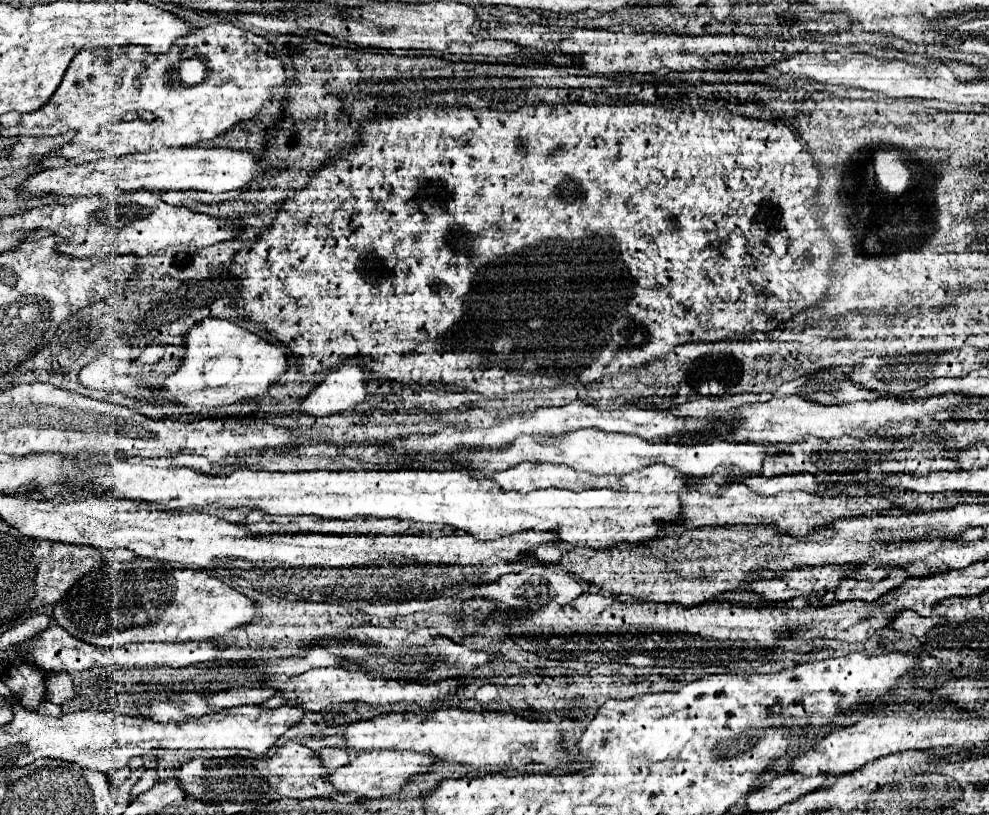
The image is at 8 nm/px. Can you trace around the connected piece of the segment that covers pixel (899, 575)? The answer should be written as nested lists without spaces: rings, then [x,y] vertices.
[[[896,568],[894,572],[890,572],[890,576],[886,580],[880,582],[872,582],[872,580],[852,580],[852,578],[844,578],[836,588],[836,600],[838,602],[846,602],[846,600],[866,600],[866,602],[874,602],[880,596],[884,596],[886,592],[894,590],[896,586],[900,586],[906,580],[906,572],[902,572],[902,568]]]

